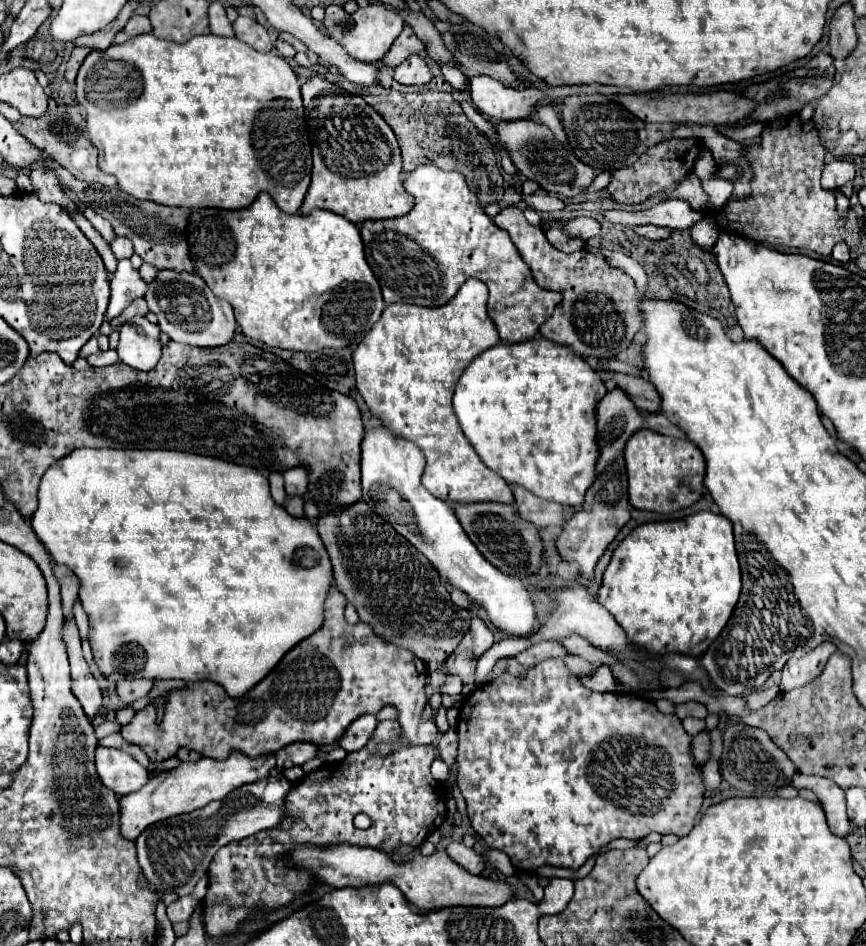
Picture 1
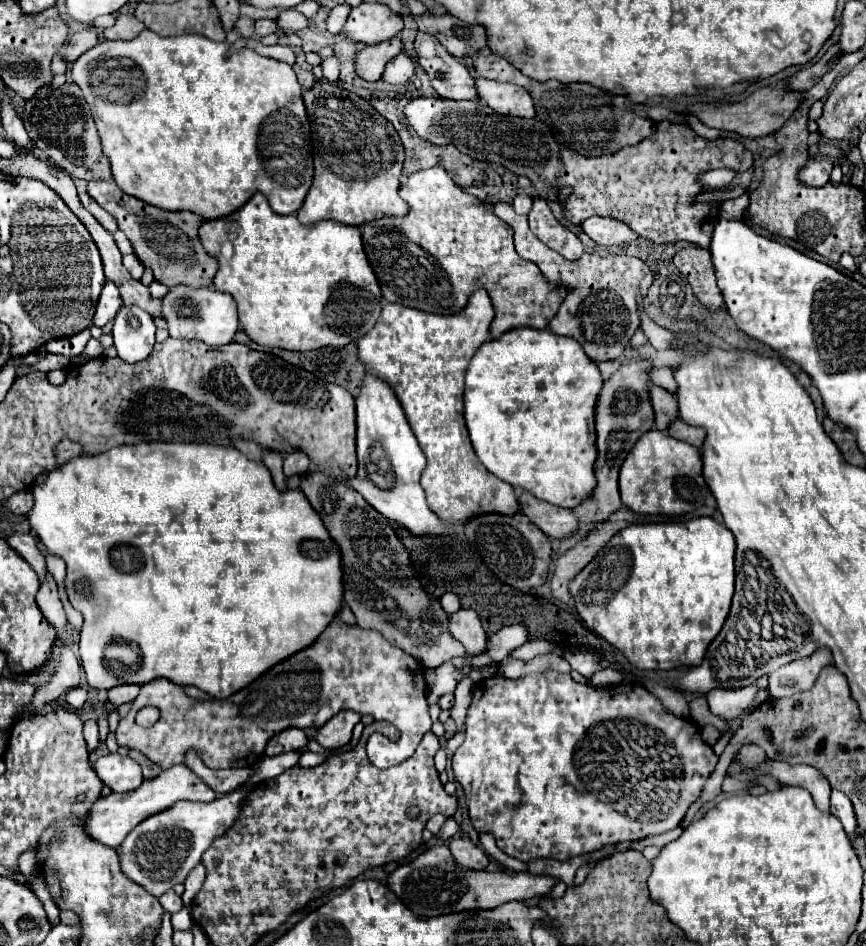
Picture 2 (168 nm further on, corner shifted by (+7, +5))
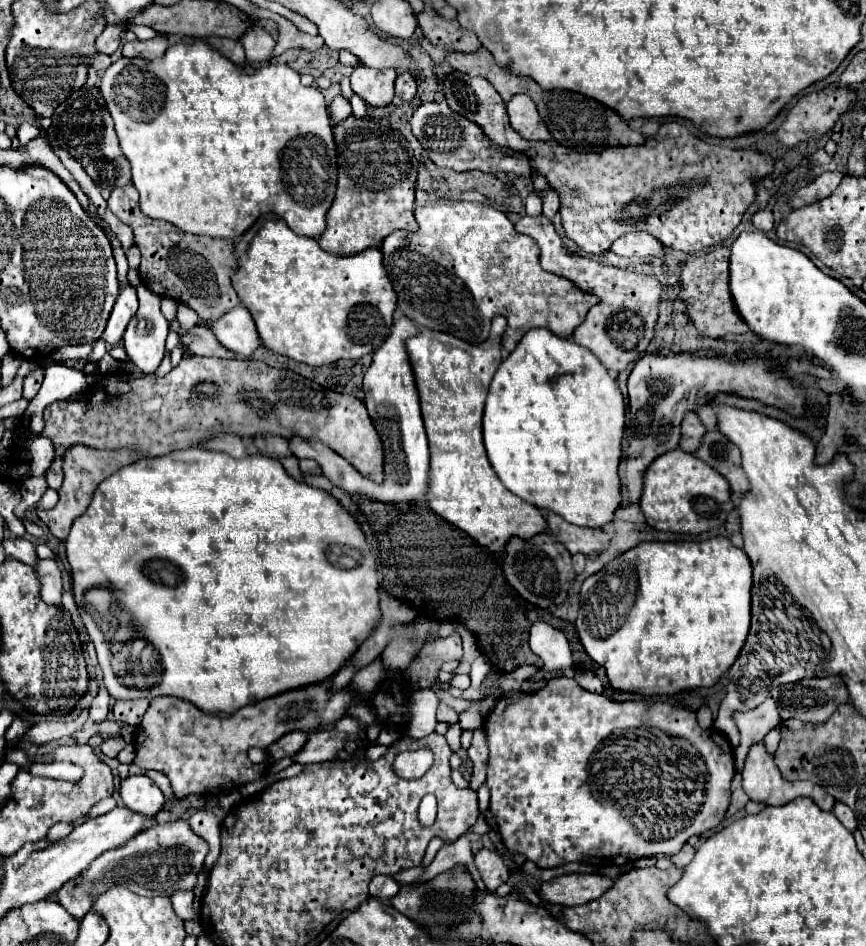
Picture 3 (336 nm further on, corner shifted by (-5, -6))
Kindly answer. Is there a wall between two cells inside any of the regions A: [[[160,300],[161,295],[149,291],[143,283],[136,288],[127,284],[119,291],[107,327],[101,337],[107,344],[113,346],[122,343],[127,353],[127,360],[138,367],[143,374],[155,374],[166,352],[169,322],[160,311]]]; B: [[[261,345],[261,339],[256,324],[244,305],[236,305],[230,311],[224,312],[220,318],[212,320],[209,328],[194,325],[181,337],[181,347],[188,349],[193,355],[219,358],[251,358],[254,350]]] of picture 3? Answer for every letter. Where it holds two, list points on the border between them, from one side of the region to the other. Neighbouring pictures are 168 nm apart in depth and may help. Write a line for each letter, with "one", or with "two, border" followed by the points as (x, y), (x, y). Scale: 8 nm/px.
A: two, border (135, 288), (138, 306), (125, 327), (120, 339), (121, 342)
B: two, border (209, 328), (208, 330), (221, 346), (242, 356)

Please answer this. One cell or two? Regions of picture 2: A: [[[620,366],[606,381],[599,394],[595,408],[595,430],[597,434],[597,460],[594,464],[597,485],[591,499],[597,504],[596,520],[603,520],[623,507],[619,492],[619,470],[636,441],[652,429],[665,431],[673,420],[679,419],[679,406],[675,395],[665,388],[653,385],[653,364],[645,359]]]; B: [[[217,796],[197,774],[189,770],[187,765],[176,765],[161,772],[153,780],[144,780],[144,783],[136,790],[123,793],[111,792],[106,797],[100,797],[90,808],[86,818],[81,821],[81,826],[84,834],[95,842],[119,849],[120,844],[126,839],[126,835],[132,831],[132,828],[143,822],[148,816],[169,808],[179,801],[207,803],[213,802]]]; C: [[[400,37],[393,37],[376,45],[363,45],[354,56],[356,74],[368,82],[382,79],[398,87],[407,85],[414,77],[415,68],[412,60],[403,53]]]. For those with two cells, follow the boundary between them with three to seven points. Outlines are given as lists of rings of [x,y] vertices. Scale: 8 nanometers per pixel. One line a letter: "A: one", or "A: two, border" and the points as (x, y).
A: two, border (652, 384), (648, 389), (648, 394), (654, 413), (655, 428)
B: one
C: two, border (402, 53), (395, 55), (384, 66), (381, 78)

